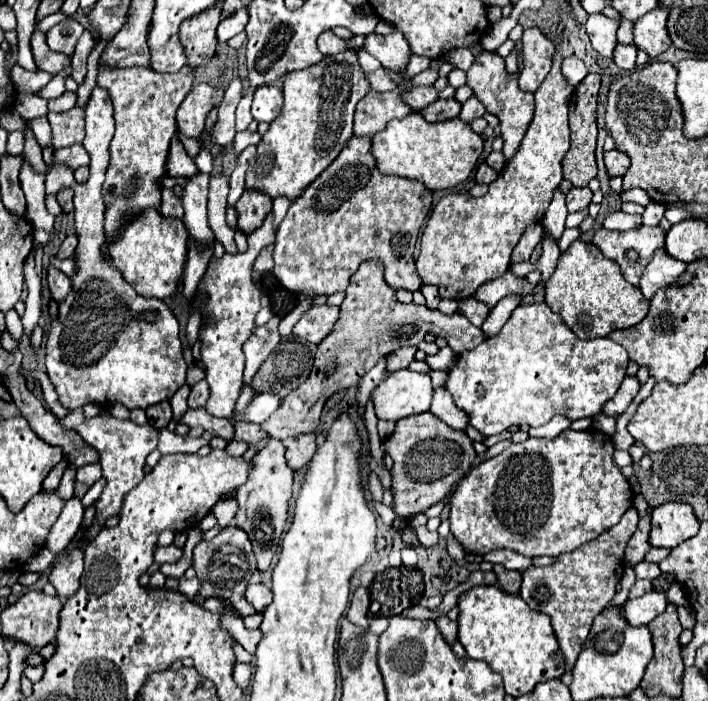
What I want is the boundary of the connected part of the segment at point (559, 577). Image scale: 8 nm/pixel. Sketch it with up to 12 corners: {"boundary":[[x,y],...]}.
{"boundary":[[638,524],[616,526],[554,566],[522,574],[520,596],[552,618],[574,666],[614,596]]}

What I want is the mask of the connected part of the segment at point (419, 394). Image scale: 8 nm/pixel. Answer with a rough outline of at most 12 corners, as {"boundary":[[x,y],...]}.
{"boundary":[[396,370],[372,390],[378,420],[428,412],[428,374]]}

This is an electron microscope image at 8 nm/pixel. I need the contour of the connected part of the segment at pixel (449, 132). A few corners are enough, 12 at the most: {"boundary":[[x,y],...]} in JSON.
{"boundary":[[418,112],[372,136],[384,174],[448,190],[484,142],[460,118]]}

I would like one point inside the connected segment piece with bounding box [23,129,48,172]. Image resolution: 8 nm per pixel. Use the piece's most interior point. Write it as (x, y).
(32, 153)

